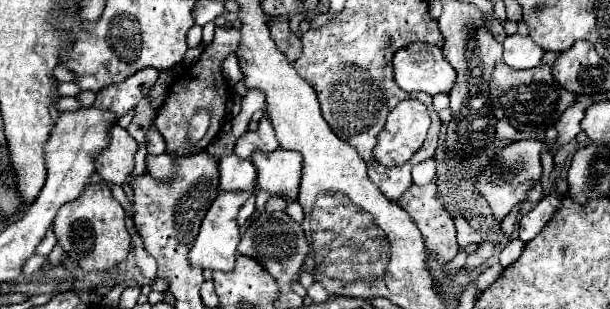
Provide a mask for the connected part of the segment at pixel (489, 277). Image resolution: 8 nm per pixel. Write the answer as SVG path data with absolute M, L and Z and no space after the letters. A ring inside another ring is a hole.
M487 268L487 270L483 270L479 276L477 276L477 288L483 292L483 290L487 290L499 276L501 276L501 272L503 272L503 268Z

